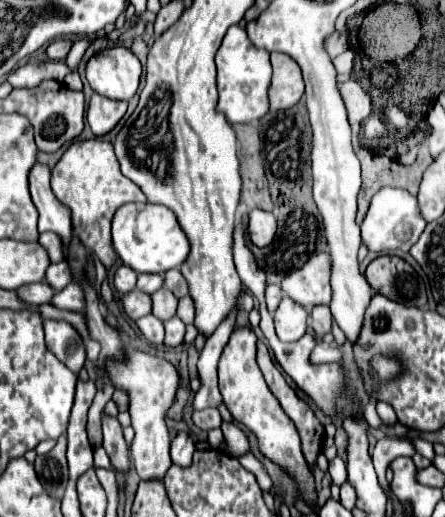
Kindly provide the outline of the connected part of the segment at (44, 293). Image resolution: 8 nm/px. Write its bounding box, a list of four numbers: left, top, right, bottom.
[18,282,56,304]

